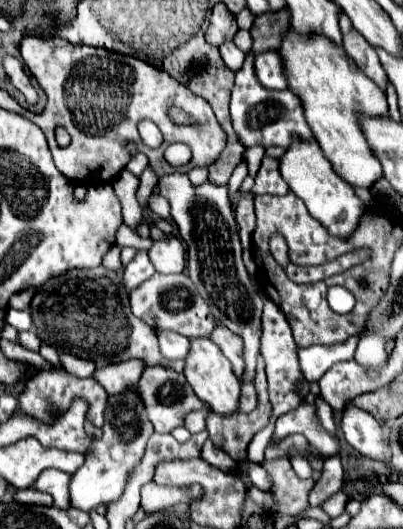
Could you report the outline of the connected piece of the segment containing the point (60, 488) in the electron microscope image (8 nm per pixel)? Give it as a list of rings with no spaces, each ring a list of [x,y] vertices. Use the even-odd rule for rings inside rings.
[[[46,469],[36,483],[32,485],[36,491],[42,493],[50,493],[54,497],[54,503],[60,509],[66,509],[66,495],[68,495],[68,483],[70,483],[70,475],[58,471],[58,469]]]

